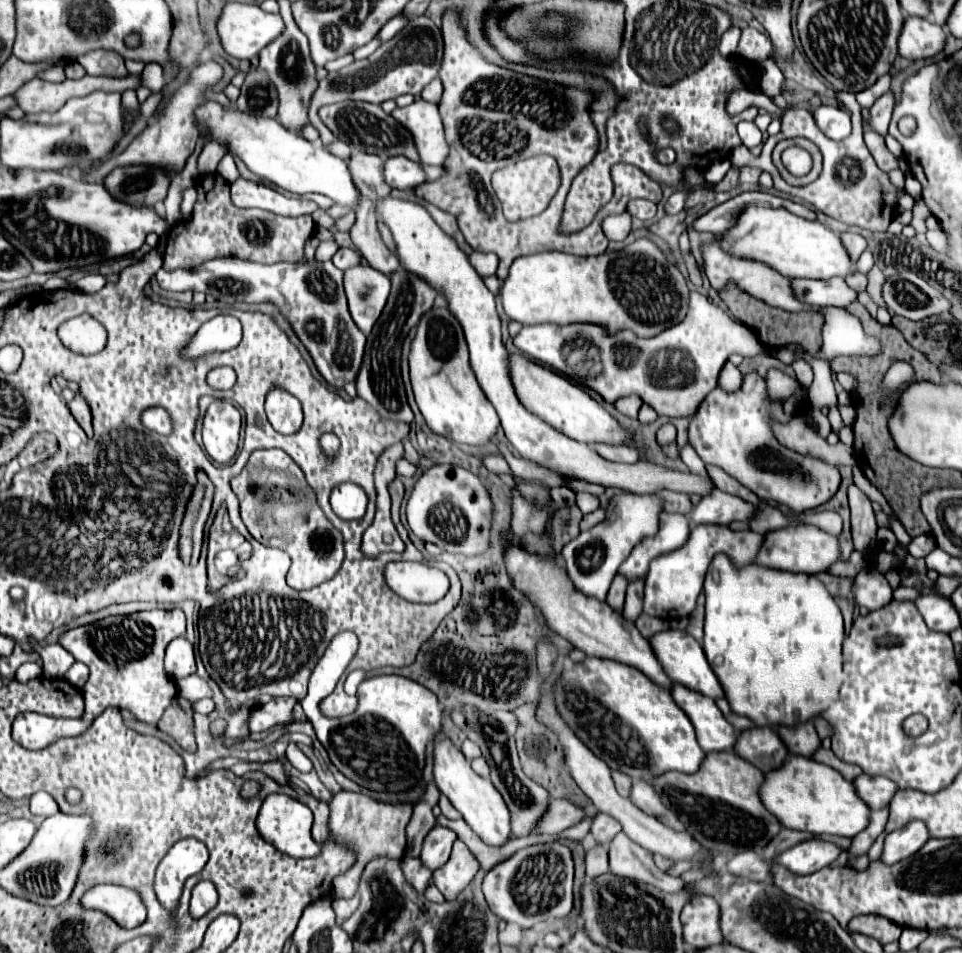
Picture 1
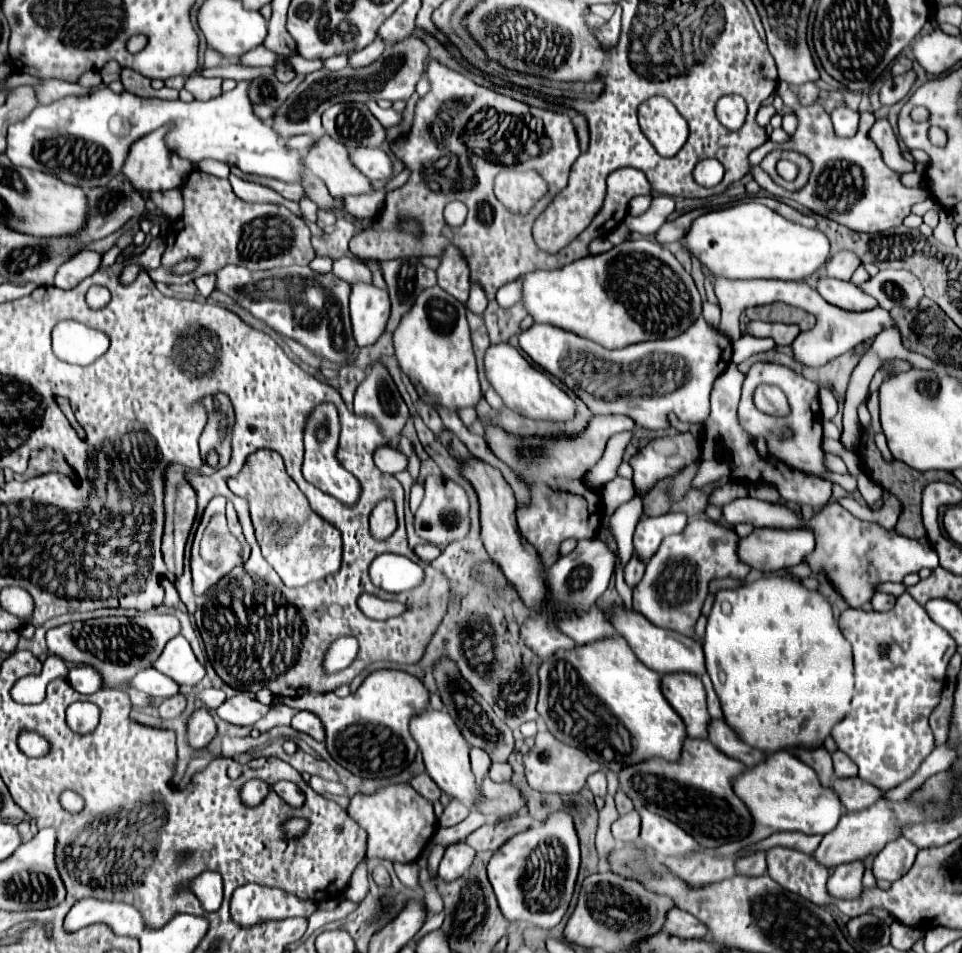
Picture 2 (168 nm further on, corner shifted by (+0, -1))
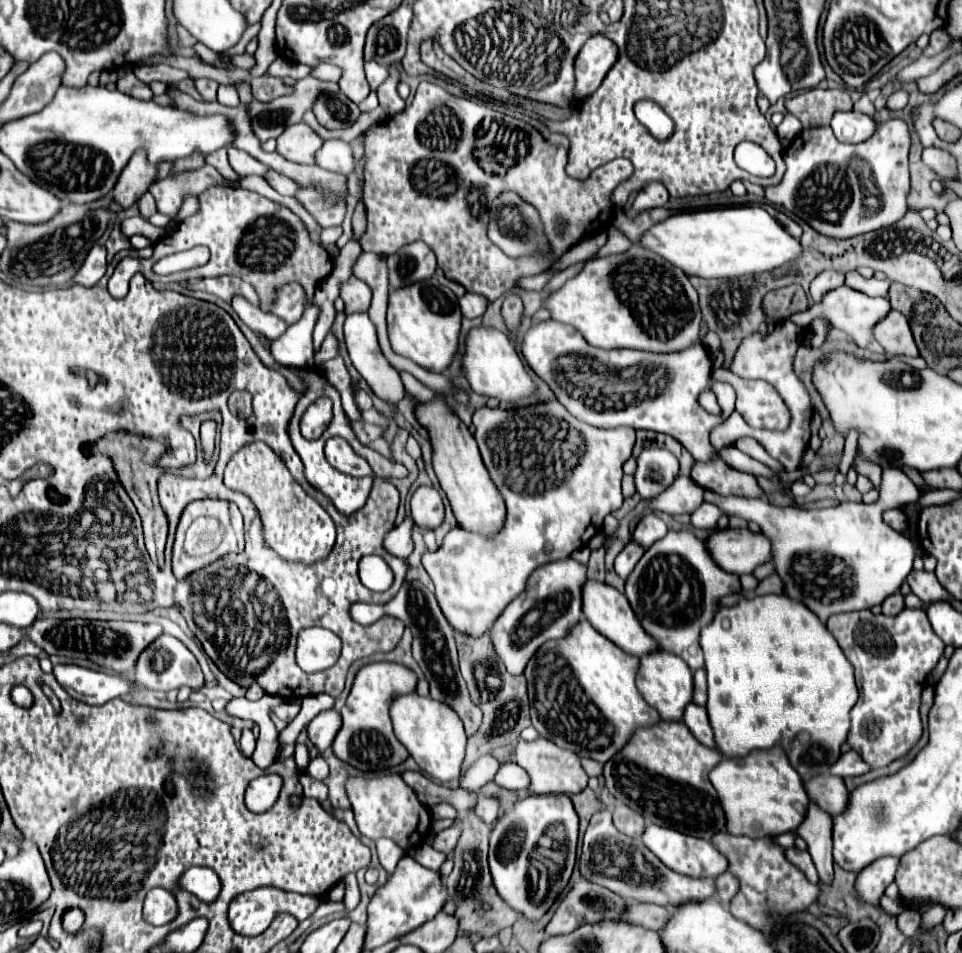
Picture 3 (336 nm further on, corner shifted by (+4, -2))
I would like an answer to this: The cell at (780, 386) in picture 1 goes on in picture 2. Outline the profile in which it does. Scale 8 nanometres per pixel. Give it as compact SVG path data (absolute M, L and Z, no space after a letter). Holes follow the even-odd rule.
M754 363L750 367L750 371L746 373L746 381L744 381L744 389L742 389L742 399L740 399L740 407L738 407L738 421L742 423L742 429L748 431L750 435L754 435L754 439L764 437L766 445L768 445L768 453L778 457L780 461L788 463L794 469L806 471L806 473L826 473L824 467L824 451L822 451L822 419L818 415L818 385L804 379L802 375L796 375L792 369L776 365L776 363ZM768 383L768 385L776 385L784 391L784 395L790 401L792 413L786 419L776 419L770 415L760 413L754 403L752 403L752 393L758 385ZM784 429L790 429L792 435L786 437Z

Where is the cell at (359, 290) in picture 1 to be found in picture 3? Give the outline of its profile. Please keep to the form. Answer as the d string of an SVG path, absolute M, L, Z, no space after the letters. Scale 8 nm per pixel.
M364 310L364 312L352 312L352 314L346 316L346 322L344 322L344 340L346 340L346 346L348 346L348 354L350 354L352 364L364 376L364 380L368 382L368 386L372 388L372 392L378 398L386 400L386 402L400 402L404 398L404 394L406 394L404 392L404 386L402 386L402 380L400 380L400 374L384 358L384 354L382 354L382 350L378 346L376 326L370 320L368 310Z

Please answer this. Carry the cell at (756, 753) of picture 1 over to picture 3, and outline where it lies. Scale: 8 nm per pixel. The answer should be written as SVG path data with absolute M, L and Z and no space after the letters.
M690 704L690 708L686 708L686 720L684 724L690 728L690 732L708 748L716 748L716 740L714 740L714 732L710 728L710 720L706 714L706 708L698 708L694 704Z

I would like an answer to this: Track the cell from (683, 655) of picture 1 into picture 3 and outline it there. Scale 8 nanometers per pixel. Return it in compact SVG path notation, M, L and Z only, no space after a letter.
M588 580L588 582L586 582L586 592L584 592L582 596L584 596L584 598L582 598L582 612L584 612L586 620L588 620L600 634L604 634L608 640L612 640L616 646L624 648L628 654L634 654L634 656L638 656L638 658L660 650L658 642L640 626L640 622L638 622L632 606L628 604L626 596L620 594L616 588L608 586L608 584L600 584L600 582Z

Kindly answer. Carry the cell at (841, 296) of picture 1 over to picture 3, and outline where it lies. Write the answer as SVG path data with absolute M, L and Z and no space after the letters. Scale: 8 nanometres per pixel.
M840 286L840 288L826 292L826 296L817 304L813 304L807 311L792 315L790 320L797 326L806 328L814 318L826 318L834 328L850 334L858 346L866 348L866 346L874 344L874 338L870 336L870 326L874 324L874 318L882 318L882 316L886 316L886 312L890 312L888 298L870 298L858 290Z

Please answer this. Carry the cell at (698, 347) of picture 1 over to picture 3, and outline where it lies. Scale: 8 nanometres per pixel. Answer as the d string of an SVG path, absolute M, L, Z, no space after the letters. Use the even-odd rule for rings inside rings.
M546 320L546 322L538 322L538 324L534 324L534 326L528 328L528 332L526 332L524 338L522 338L522 354L524 354L526 362L528 362L528 366L552 388L552 392L556 394L556 398L560 400L560 404L564 404L566 410L568 410L572 416L576 416L578 420L582 420L582 422L586 422L586 424L590 424L590 426L596 426L596 428L630 426L630 428L634 428L634 430L652 430L652 432L668 434L668 436L676 438L676 440L694 456L694 460L698 460L698 462L708 462L708 460L712 460L712 456L714 456L714 446L712 446L710 440L708 440L710 428L714 428L714 426L718 426L722 420L726 420L726 416L732 414L732 410L735 409L736 393L734 389L730 387L731 385L728 383L714 383L713 380L710 380L710 376L712 376L712 358L710 358L710 352L706 350L704 344L692 344L692 346L680 350L680 352L670 352L670 354L656 354L656 352L644 352L644 350L600 350L600 348L590 346L590 344L582 338L582 334L580 334L578 330L574 330L574 328L566 326L566 324L558 324L556 320ZM702 388L710 388L714 393L721 392L716 398L719 406L721 406L719 397L723 398L722 416L708 414L708 412L698 404L698 394L702 392Z

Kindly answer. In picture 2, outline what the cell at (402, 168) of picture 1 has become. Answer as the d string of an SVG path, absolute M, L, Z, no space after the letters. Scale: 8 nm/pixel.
M356 147L348 155L350 155L350 161L354 163L354 167L358 167L358 171L362 171L362 175L366 175L370 181L386 179L392 171L390 157L384 155L384 151L380 151L380 149Z

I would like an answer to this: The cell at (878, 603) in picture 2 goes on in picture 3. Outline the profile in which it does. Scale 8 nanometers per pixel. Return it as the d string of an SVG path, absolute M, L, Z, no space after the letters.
M900 592L888 596L888 598L882 602L882 614L884 614L884 616L896 616L902 608L904 608L904 600L902 600L902 594L900 594Z

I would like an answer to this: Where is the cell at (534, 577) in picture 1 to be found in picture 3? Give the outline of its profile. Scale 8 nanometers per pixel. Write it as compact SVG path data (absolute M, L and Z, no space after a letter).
M440 396L428 404L420 404L416 410L416 418L422 426L426 426L430 430L430 442L434 448L434 456L432 456L434 472L440 480L442 490L446 492L446 496L452 504L458 524L466 532L472 532L472 534L478 534L484 538L494 538L504 526L506 504L504 504L504 498L498 492L494 480L490 478L490 472L486 470L486 466L482 462L482 456L478 452L474 436L464 426L464 422L448 410L448 406L444 404L444 400Z

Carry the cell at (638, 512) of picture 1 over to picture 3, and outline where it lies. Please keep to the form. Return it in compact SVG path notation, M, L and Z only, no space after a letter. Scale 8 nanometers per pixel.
M574 558L548 562L534 570L526 592L512 600L492 626L494 650L512 674L522 674L534 652L548 640L562 640L580 622L582 616L582 588L588 580L588 566Z

